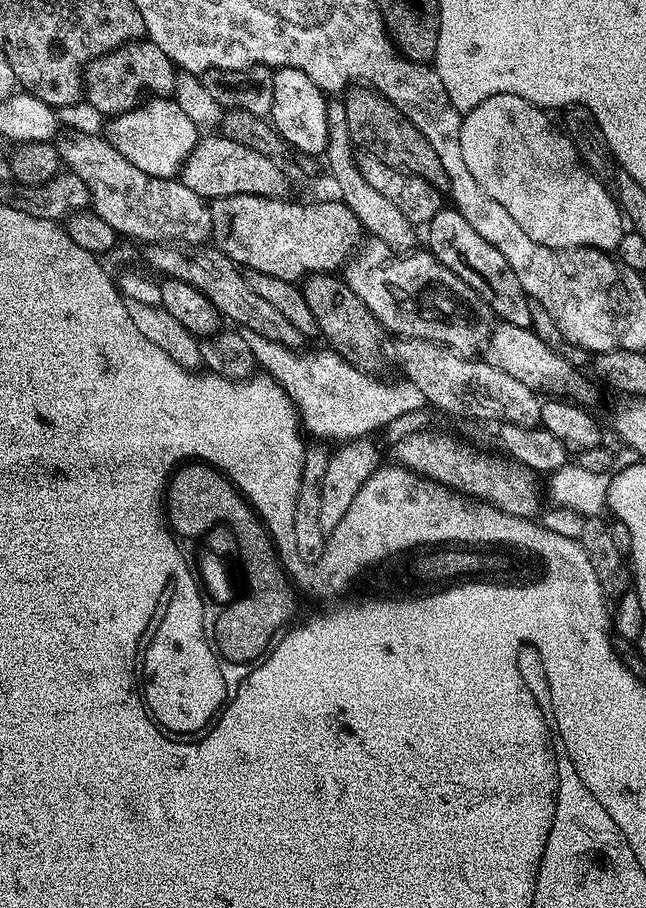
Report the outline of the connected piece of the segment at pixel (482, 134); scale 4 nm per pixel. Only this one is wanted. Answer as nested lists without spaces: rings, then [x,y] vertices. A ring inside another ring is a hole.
[[[494,94],[474,106],[474,110],[463,113],[460,122],[462,158],[470,174],[474,174],[478,186],[482,186],[494,202],[501,204],[534,242],[557,250],[619,249],[626,231],[626,220],[619,203],[584,167],[572,141],[548,121],[548,116],[545,109],[536,107],[526,98],[518,98],[518,94]]]

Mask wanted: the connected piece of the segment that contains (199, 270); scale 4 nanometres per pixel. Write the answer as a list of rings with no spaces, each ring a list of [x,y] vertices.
[[[145,243],[144,260],[149,264],[147,267],[153,273],[164,278],[190,282],[198,290],[213,302],[216,309],[228,321],[232,320],[237,327],[250,329],[255,333],[262,334],[272,342],[278,342],[287,348],[299,349],[302,338],[294,326],[284,317],[270,302],[264,301],[258,294],[249,288],[247,277],[243,274],[239,265],[221,251],[210,244],[188,244],[177,246],[175,243]]]

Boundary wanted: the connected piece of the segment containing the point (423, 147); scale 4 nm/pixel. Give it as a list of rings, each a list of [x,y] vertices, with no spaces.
[[[363,82],[357,83],[355,87],[358,89],[358,94],[364,91],[366,91],[366,94],[362,94],[362,102],[344,102],[346,118],[350,122],[350,126],[358,128],[358,112],[362,112],[374,124],[374,128],[384,136],[384,140],[388,140],[390,146],[388,146],[388,156],[386,158],[388,158],[387,162],[392,162],[394,170],[405,172],[418,178],[426,178],[426,182],[430,182],[435,188],[447,189],[446,170],[442,167],[442,162],[438,159],[438,153],[434,151],[434,146],[430,146],[430,142],[426,142],[426,134],[422,134],[422,130],[418,130],[418,126],[414,126],[414,122],[406,119],[375,88]]]

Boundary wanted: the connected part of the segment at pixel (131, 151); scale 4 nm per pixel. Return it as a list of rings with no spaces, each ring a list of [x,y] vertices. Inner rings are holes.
[[[148,98],[134,110],[111,117],[106,124],[106,139],[143,173],[166,179],[179,173],[190,150],[194,150],[198,129],[175,99]]]

